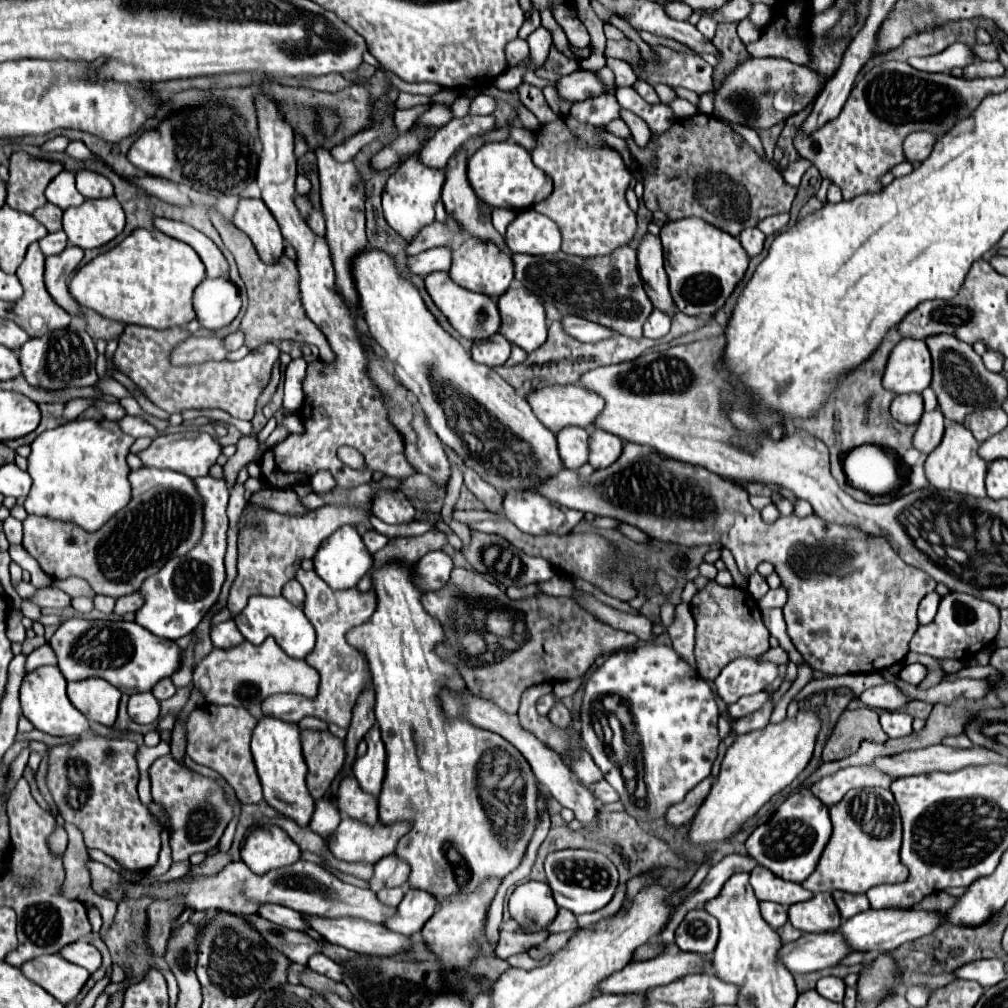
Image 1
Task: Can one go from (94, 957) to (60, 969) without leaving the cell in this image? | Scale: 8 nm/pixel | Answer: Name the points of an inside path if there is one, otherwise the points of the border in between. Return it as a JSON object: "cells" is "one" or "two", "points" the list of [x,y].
{"cells":"two","points":[[60,953],[65,960],[77,964],[77,966],[82,966],[91,973]]}

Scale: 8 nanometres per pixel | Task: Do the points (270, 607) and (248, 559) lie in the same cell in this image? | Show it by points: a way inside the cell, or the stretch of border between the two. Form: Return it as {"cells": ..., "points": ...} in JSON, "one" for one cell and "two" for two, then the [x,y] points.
{"cells":"two","points":[[234,619],[237,614],[243,611],[251,596],[277,597],[282,595]]}

